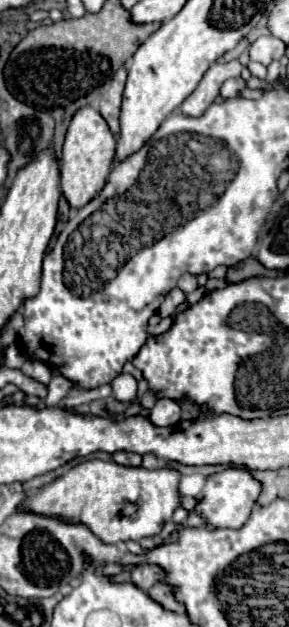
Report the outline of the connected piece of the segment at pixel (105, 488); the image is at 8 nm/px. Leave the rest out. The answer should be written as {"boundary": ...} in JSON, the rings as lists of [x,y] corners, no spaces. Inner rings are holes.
{"boundary":[[[92,459],[78,463],[60,479],[54,479],[30,495],[24,495],[18,509],[42,517],[54,517],[66,523],[82,523],[102,543],[118,543],[128,539],[140,541],[142,537],[158,535],[162,525],[172,519],[174,509],[180,505],[178,481],[180,473],[174,469],[148,471],[144,467],[124,467],[114,461]],[[126,501],[132,501],[140,507],[134,521],[120,517],[120,509]]]}

